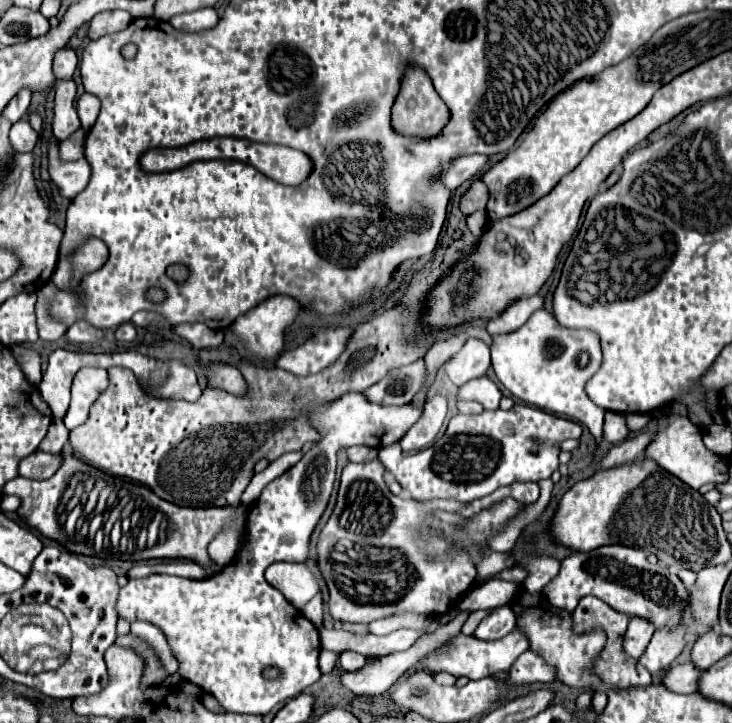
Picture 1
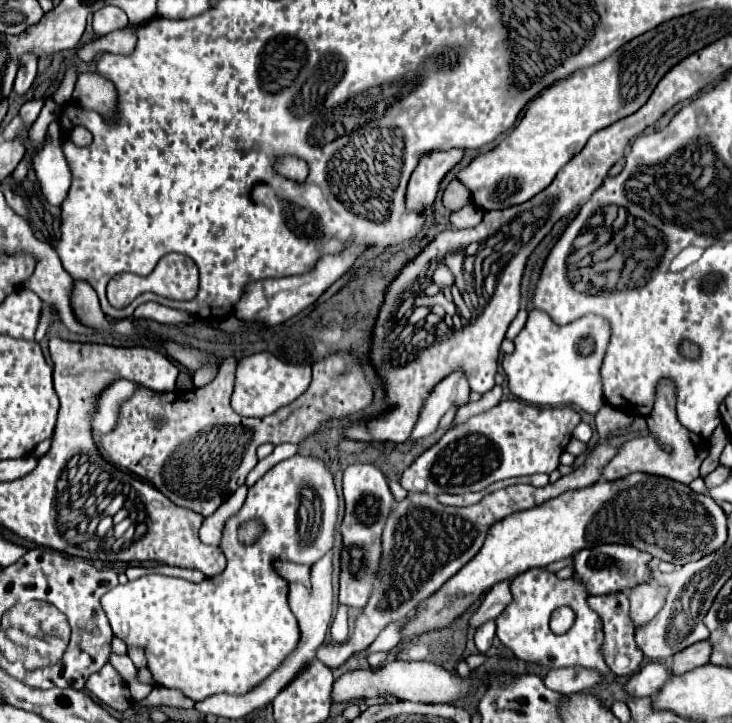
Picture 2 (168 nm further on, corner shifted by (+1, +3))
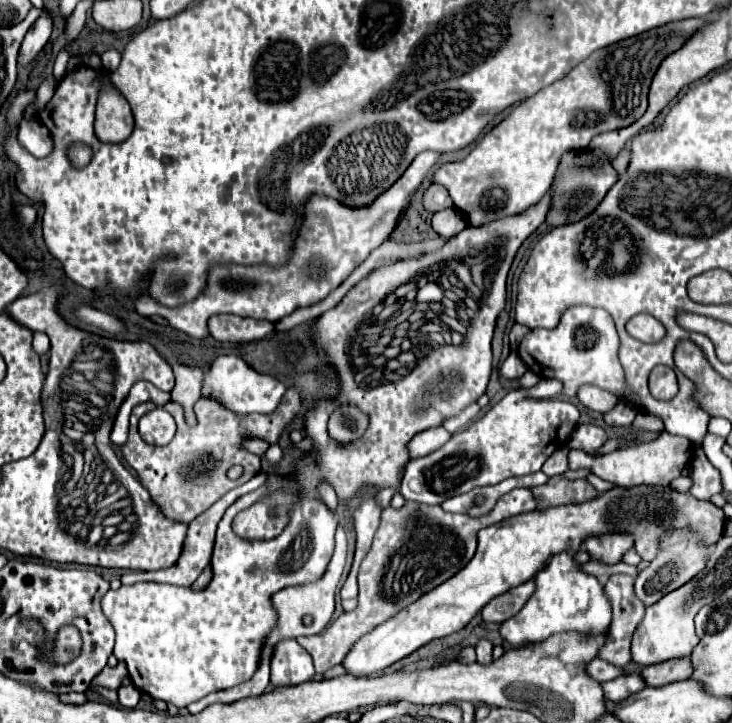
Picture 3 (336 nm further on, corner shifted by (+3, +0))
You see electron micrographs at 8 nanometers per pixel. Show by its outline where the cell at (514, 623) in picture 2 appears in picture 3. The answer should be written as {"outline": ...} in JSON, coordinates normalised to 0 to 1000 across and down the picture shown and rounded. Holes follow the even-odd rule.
{"outline":[[[769,762],[766,768],[758,768],[750,784],[745,784],[731,798],[731,806],[734,806],[731,820],[723,826],[717,840],[684,864],[684,881],[698,895],[736,889],[755,876],[775,876],[775,873],[816,878],[832,867],[835,840],[832,828],[827,828],[824,806],[794,787],[794,779],[786,776],[786,765]]]}

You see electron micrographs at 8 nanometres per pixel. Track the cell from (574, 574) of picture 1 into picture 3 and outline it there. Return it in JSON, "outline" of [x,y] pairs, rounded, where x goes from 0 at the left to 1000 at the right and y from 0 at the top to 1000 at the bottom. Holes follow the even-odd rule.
{"outline":[[[848,737],[807,740],[805,746],[799,746],[799,757],[810,776],[846,779],[854,762],[865,757],[865,740],[848,740]]]}

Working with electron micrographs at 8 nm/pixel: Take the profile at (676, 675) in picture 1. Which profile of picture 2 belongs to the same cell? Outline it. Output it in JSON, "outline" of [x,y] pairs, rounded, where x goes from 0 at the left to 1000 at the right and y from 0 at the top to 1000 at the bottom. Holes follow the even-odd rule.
{"outline":[[[887,916],[867,935],[862,935],[862,941],[854,946],[854,954],[867,963],[889,963],[892,965],[903,957],[906,946],[911,946],[911,941],[917,941],[917,935],[919,932],[911,924],[911,918]]]}

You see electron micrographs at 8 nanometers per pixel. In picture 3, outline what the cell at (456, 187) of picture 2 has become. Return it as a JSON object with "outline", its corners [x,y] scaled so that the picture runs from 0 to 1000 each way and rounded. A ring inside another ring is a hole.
{"outline":[[[589,256],[581,267],[578,267],[578,286],[589,295],[597,295],[602,289],[619,286],[619,278],[613,275],[613,267],[608,264],[608,259],[602,256]]]}

